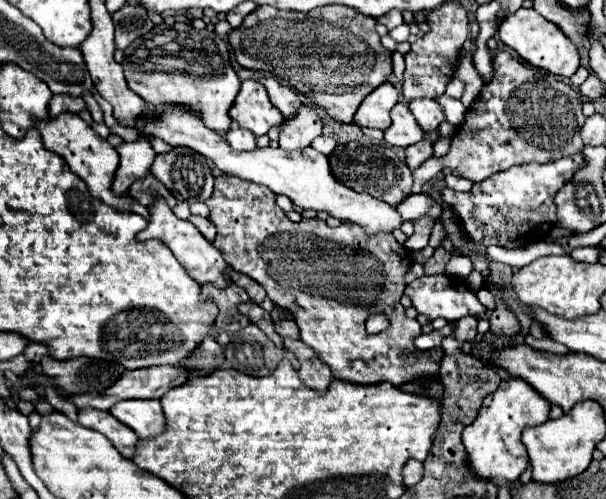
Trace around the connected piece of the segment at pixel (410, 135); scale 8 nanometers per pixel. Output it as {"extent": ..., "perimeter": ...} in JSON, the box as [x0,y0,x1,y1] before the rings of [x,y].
{"extent":[385,103,423,147],"perimeter":[[[397,103],[391,111],[391,127],[385,129],[385,143],[395,147],[409,147],[411,143],[419,143],[423,139],[419,123],[413,119],[413,113],[405,103]]]}

